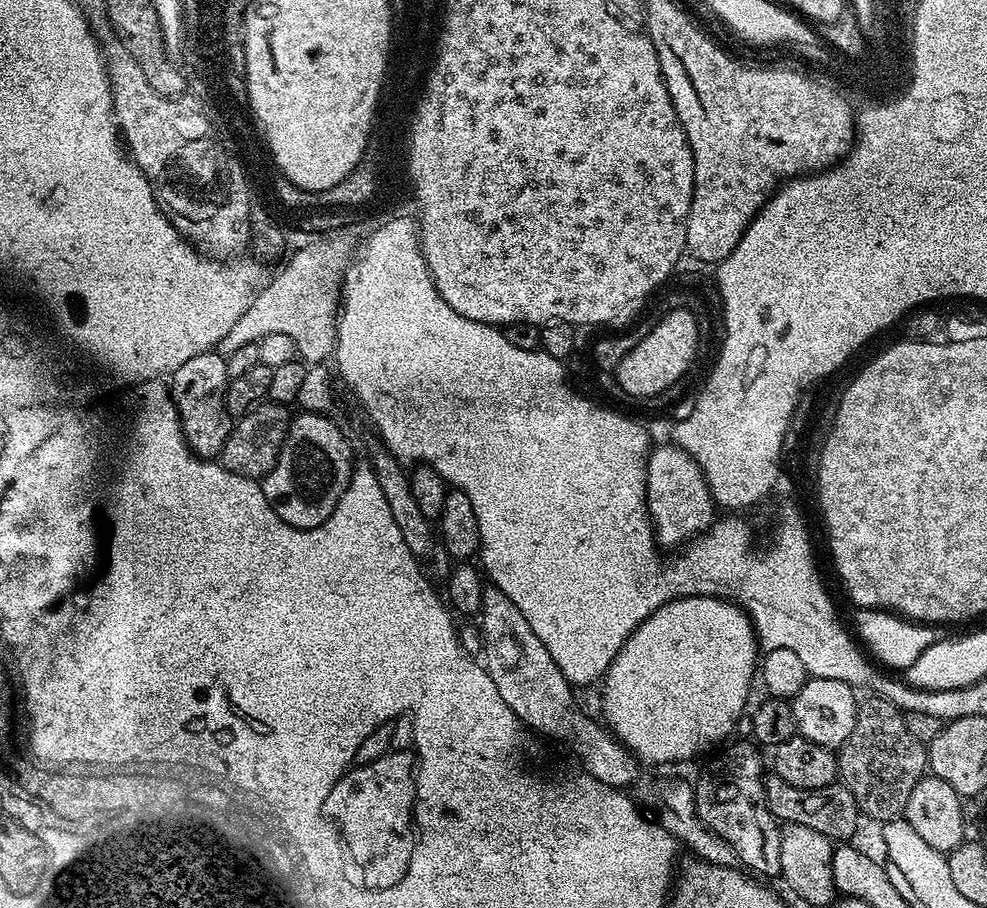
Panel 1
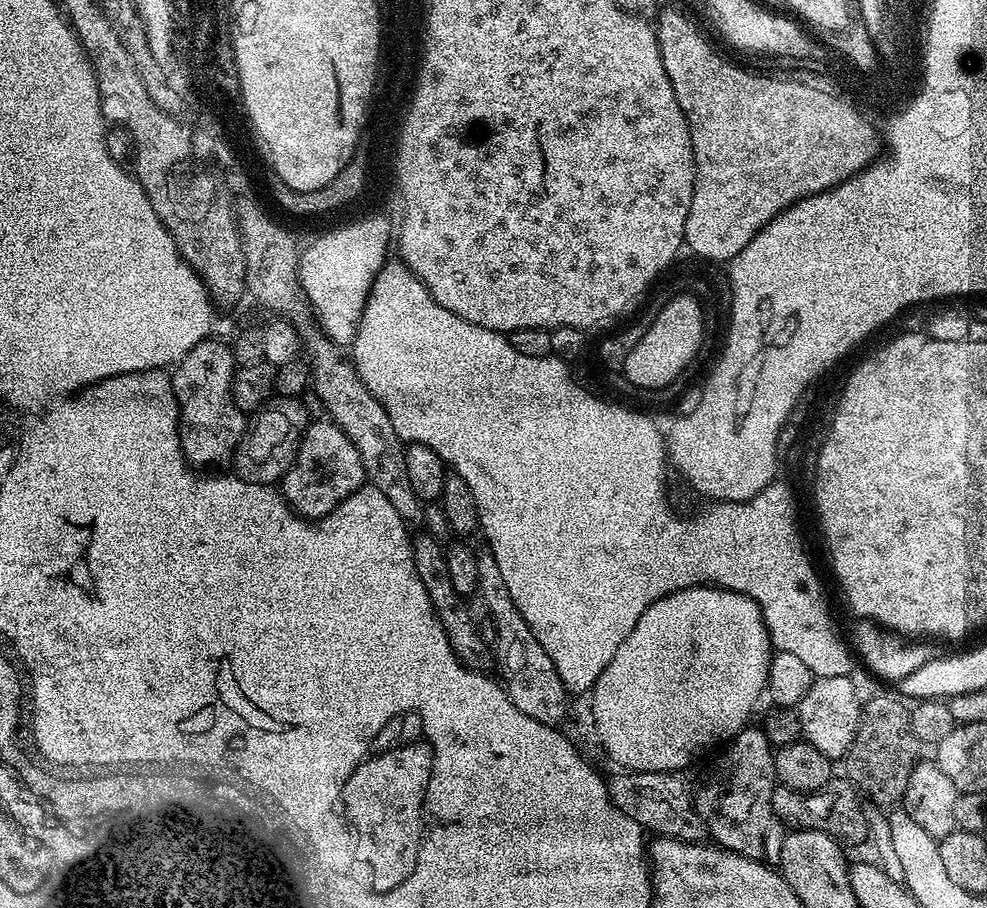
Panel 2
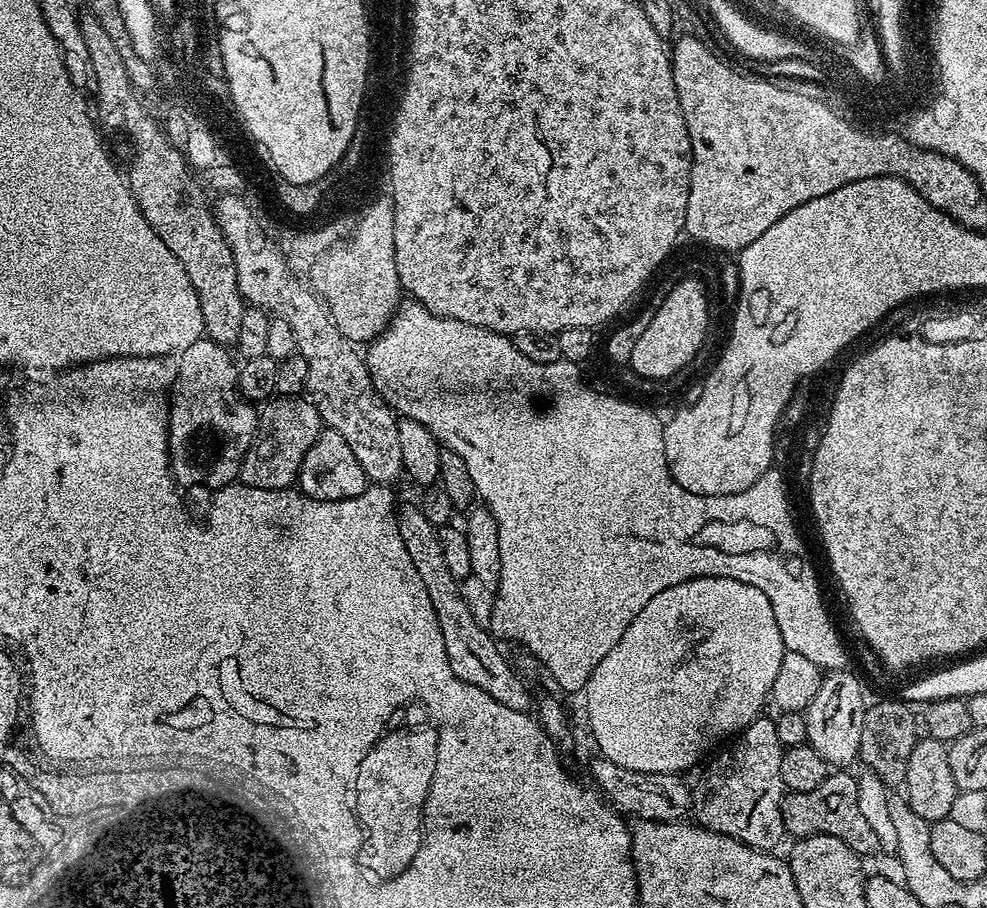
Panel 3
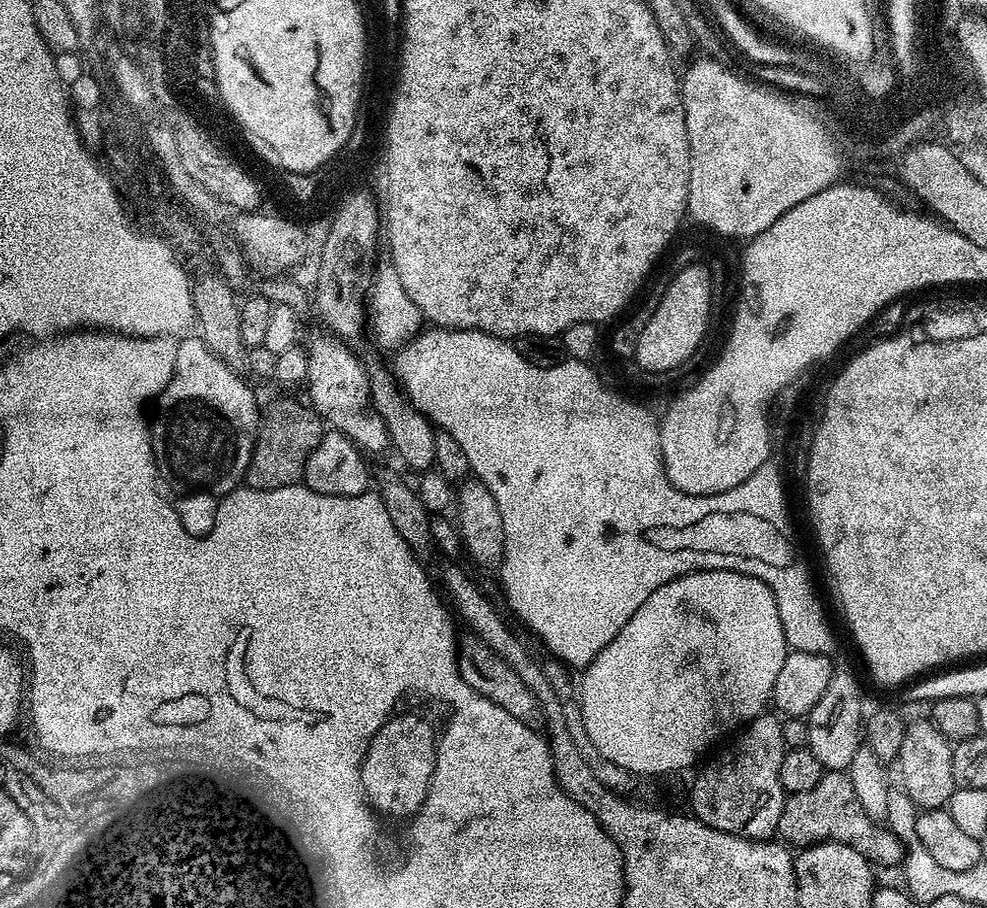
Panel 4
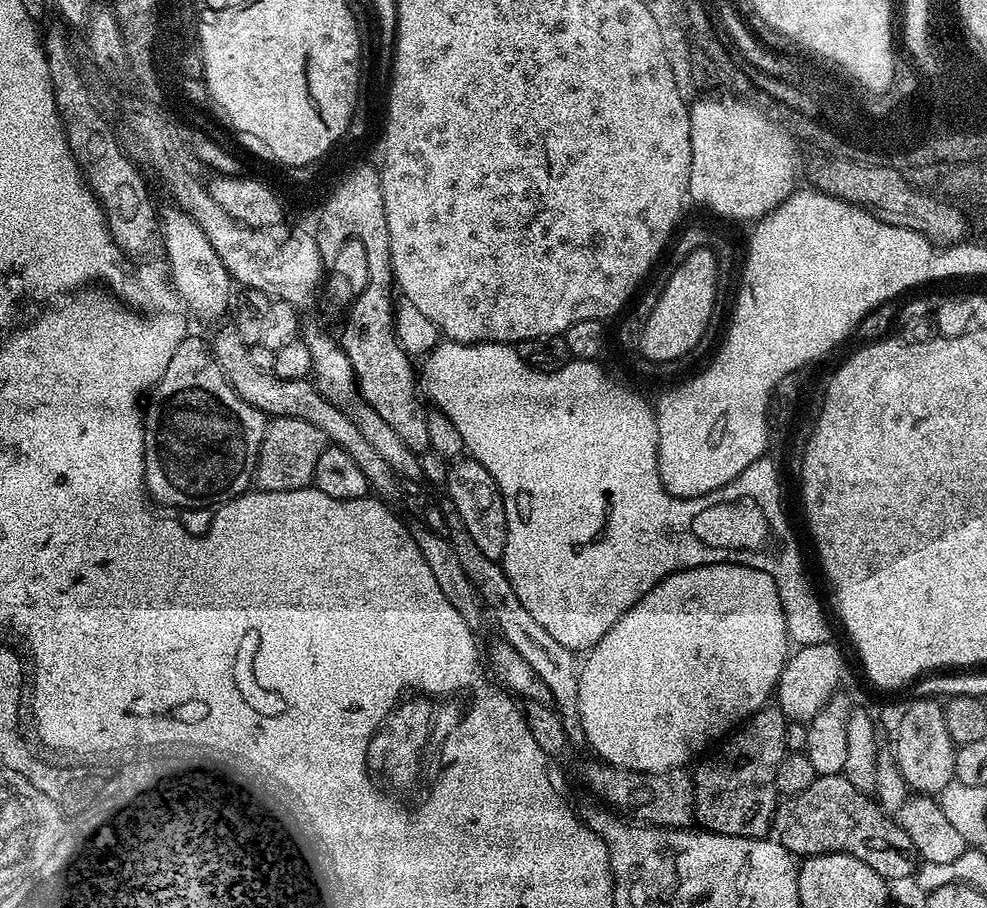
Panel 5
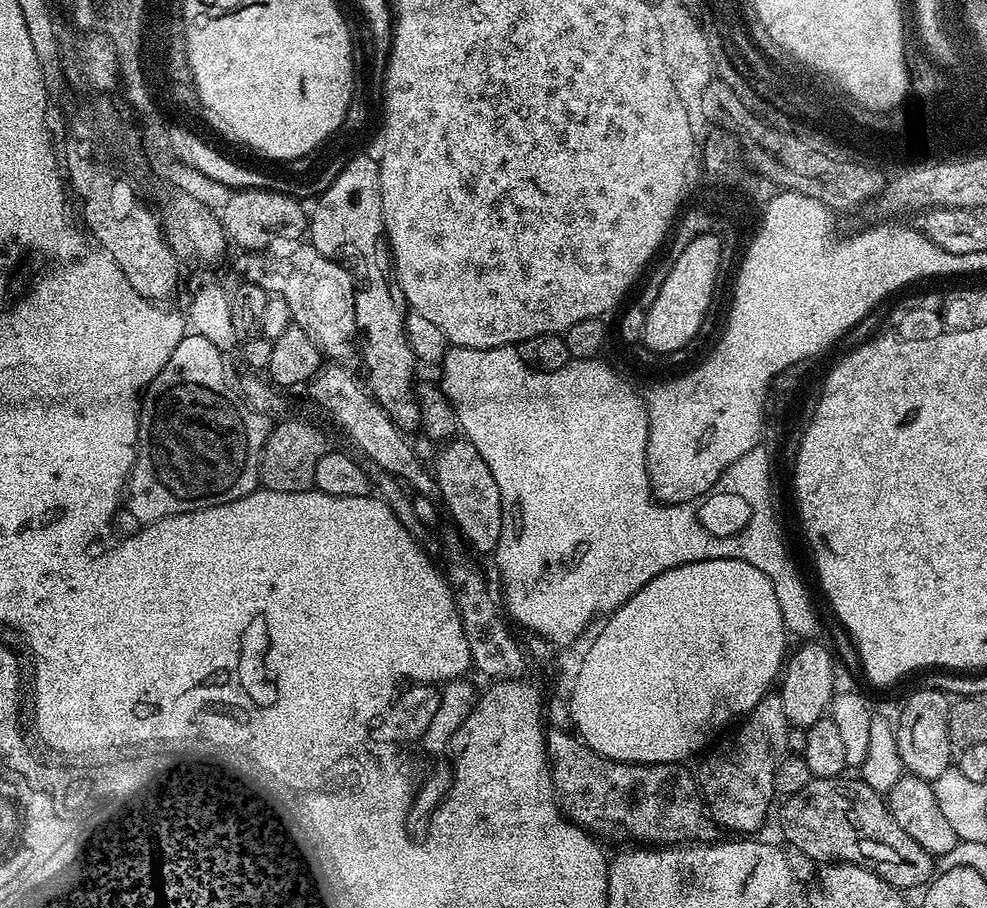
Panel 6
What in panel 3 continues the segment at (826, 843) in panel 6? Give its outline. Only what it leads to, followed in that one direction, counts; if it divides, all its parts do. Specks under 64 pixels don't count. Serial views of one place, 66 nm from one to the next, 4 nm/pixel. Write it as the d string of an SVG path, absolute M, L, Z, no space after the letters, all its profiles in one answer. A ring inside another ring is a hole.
M836 770L824 779L818 790L788 792L780 804L785 833L792 838L834 836L846 842L846 846L850 846L857 854L875 853L878 848L875 834L858 810L857 777L850 773L848 770Z

